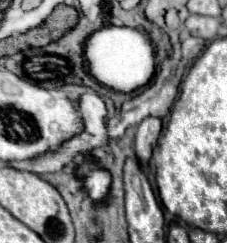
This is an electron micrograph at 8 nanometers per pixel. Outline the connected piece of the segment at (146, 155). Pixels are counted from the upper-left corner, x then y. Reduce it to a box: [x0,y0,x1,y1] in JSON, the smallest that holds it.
[134,117,162,165]

